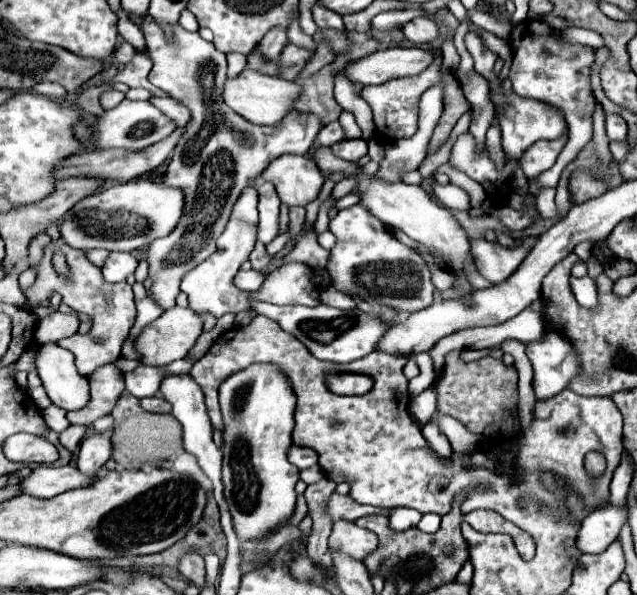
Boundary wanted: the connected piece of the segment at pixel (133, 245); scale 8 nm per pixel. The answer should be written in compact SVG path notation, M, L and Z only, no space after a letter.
M133 179L115 183L99 195L85 197L61 223L63 239L75 249L107 249L107 251L137 251L149 247L157 237L167 237L181 221L185 195L177 187L149 179Z

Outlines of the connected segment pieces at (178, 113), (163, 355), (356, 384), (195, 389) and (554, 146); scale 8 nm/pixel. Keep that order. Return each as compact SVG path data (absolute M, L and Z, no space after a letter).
M151 97L149 99L151 105L157 105L157 109L161 113L167 115L167 119L171 119L177 127L183 127L189 119L189 111L183 107L183 105L177 105L177 101L173 101L171 97L165 97L165 99L159 99L159 97Z
M171 307L159 319L151 321L141 329L141 333L133 339L133 347L141 355L139 361L143 365L169 365L171 361L183 359L189 353L189 349L195 345L197 337L201 335L201 329L203 329L201 317L195 315L191 309Z
M333 373L327 377L327 387L337 395L363 395L373 387L373 379L353 373Z
M173 375L173 377L165 377L161 381L161 395L173 405L171 413L183 425L183 447L185 447L185 451L197 457L197 461L199 461L201 469L205 471L205 475L213 481L213 495L215 495L215 501L217 501L217 505L221 509L221 519L231 521L227 501L223 497L223 481L221 481L223 453L213 443L213 427L211 427L211 421L209 421L209 415L207 415L207 409L205 409L201 387L191 379L191 375Z
M567 137L557 141L539 140L535 145L531 145L519 159L519 167L523 169L527 179L533 179L541 171L547 171L549 167L553 167L565 143L567 143Z

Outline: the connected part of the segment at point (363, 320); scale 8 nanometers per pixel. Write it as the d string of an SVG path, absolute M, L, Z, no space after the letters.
M251 299L251 309L259 315L265 315L273 319L281 329L287 333L293 333L317 359L333 361L333 363L351 363L355 359L361 359L375 351L381 337L389 331L389 327L397 321L383 321L379 315L363 313L359 309L341 311L327 305L317 305L313 309L301 307L301 305L287 305L279 307L273 303L263 303L257 299Z

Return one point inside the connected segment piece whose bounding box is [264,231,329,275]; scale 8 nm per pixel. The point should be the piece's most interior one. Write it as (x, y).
(308, 251)

